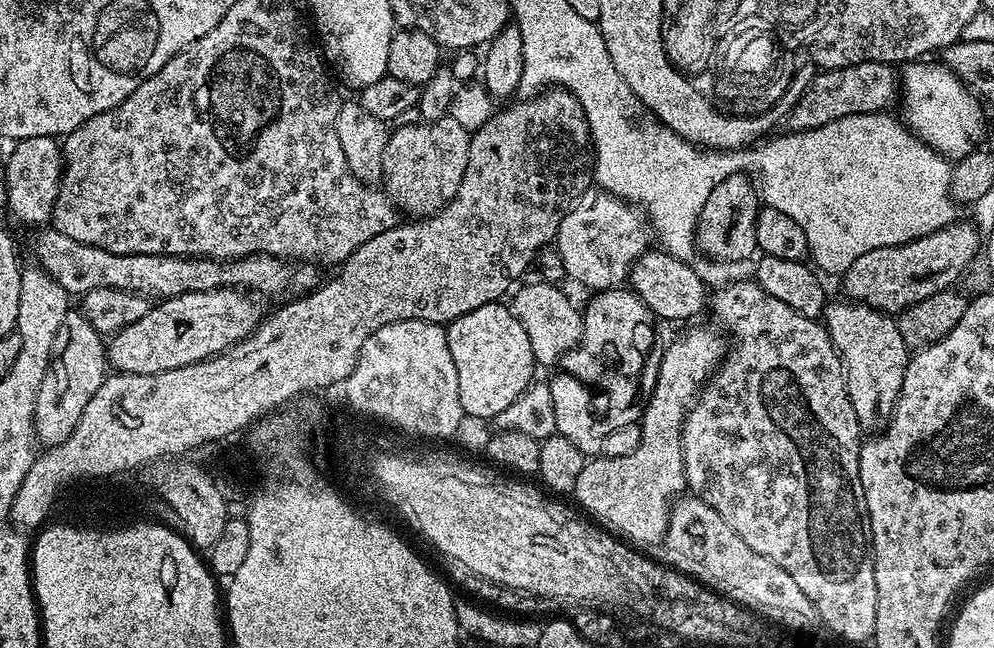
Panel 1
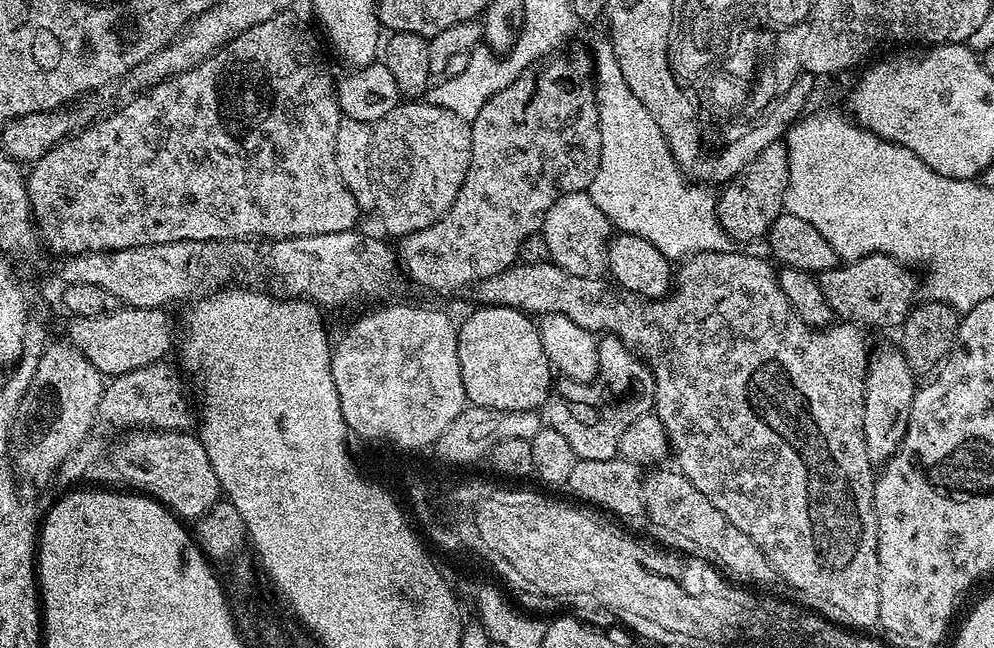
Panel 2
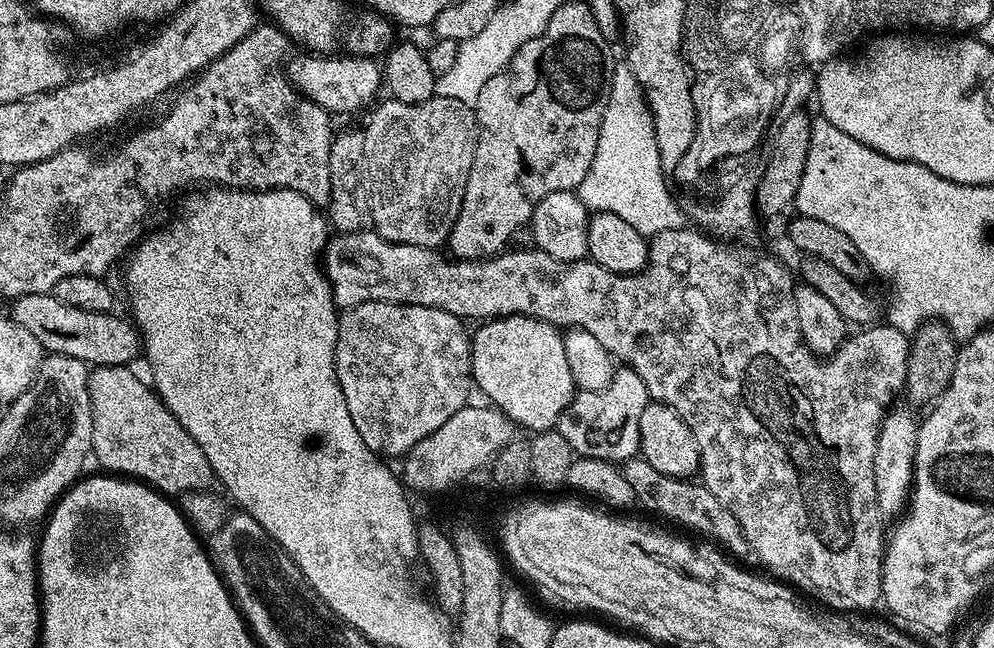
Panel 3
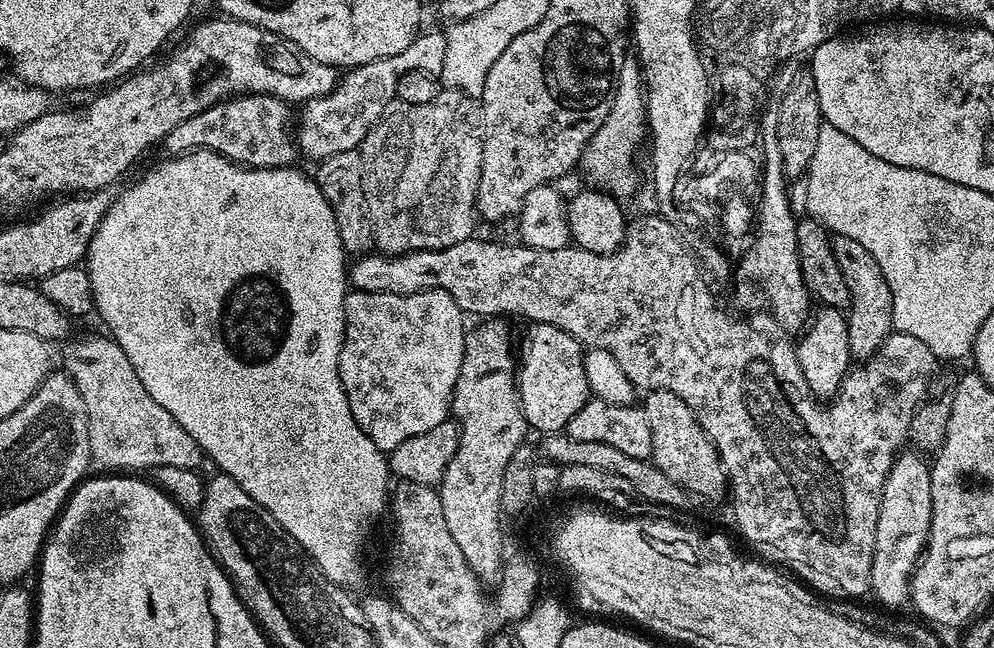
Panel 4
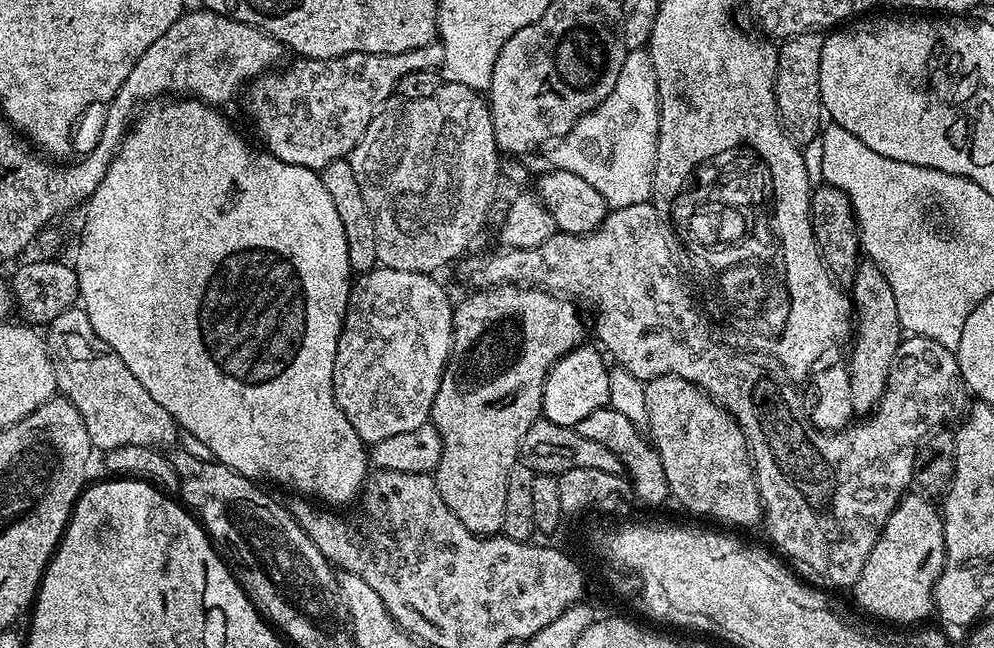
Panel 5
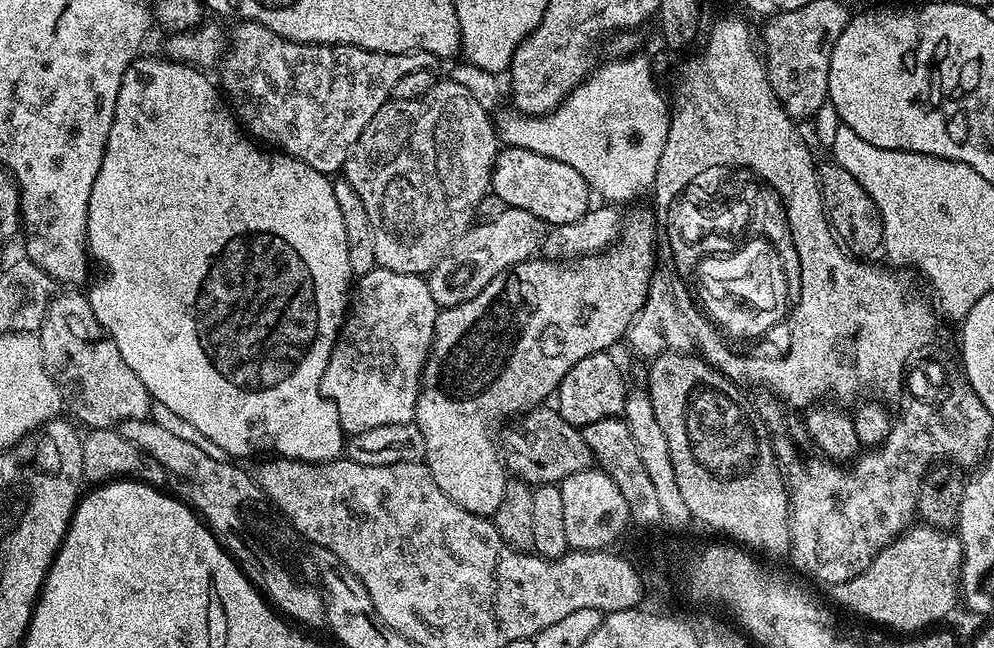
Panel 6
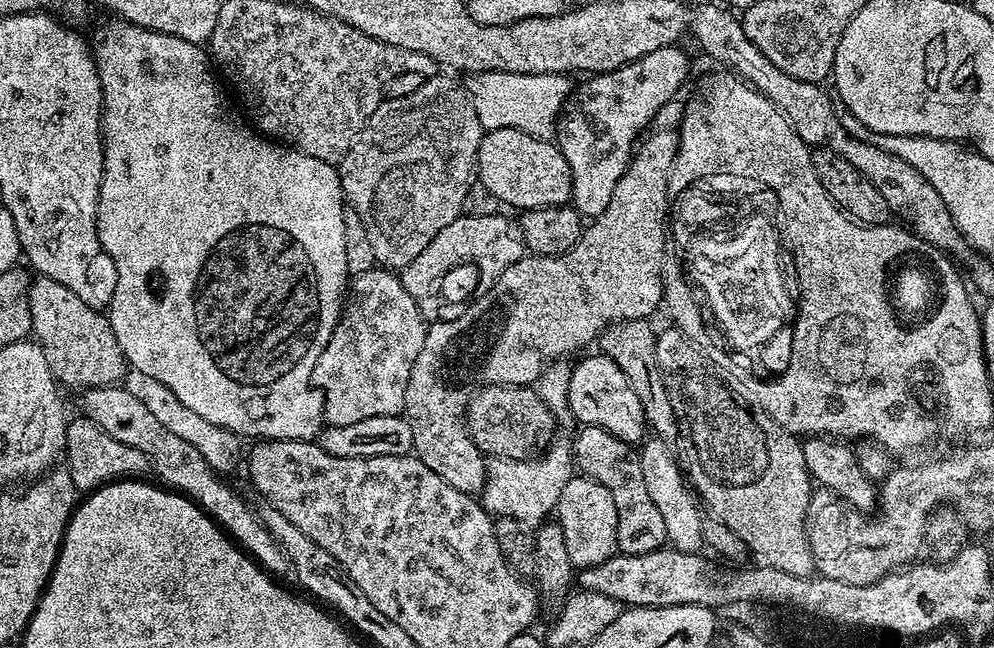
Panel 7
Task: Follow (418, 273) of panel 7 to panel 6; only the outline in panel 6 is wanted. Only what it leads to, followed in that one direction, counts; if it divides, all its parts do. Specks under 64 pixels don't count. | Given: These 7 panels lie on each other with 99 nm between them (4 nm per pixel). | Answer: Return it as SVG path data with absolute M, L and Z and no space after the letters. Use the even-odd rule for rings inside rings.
M507 207L504 214L493 220L473 223L446 250L446 254L427 273L430 294L440 308L461 304L465 299L474 298L502 270L523 260L533 259L541 251L546 235L544 221L538 219L530 210Z

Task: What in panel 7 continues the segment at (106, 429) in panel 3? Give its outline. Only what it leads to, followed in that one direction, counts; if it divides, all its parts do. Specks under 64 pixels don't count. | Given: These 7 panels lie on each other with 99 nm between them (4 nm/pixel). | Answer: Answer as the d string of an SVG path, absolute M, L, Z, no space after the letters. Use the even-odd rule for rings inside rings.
M37 275L30 286L31 335L42 345L52 375L65 389L101 388L107 384L119 385L125 379L126 361L118 346L118 338L114 338L114 330L107 315L103 311L95 312L92 306L78 298L74 290L62 286L62 282L54 282L54 278L49 276Z

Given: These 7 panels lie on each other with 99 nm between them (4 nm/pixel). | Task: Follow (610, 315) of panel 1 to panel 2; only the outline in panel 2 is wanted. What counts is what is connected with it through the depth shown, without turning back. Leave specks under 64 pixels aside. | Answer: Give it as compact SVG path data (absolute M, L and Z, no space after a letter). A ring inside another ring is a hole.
M601 335L598 340L598 362L600 363L600 375L597 386L568 386L565 392L557 391L549 395L546 405L547 427L558 430L566 442L574 450L577 458L582 460L615 460L620 451L622 436L641 413L648 414L653 411L654 397L656 395L656 379L652 376L652 369L629 350L617 336Z

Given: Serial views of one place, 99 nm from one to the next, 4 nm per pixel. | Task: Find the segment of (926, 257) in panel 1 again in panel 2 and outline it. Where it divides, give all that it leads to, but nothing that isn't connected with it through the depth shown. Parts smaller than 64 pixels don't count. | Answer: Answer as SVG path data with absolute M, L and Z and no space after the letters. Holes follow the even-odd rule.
M872 252L860 260L844 262L839 266L841 268L825 267L828 269L818 276L822 294L826 294L826 302L830 302L833 317L864 330L899 329L918 300L917 273L909 270L893 256L883 256L881 252Z

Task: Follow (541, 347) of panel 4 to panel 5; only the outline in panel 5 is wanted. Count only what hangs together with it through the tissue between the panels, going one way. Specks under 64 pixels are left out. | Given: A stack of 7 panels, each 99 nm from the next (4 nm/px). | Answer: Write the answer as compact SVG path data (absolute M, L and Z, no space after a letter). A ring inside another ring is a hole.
M581 346L572 352L567 352L548 371L548 380L544 383L544 393L542 394L543 419L554 422L558 426L575 428L578 422L582 422L582 418L586 418L586 414L594 414L594 410L609 407L609 365L604 365L605 357L599 347L588 347Z

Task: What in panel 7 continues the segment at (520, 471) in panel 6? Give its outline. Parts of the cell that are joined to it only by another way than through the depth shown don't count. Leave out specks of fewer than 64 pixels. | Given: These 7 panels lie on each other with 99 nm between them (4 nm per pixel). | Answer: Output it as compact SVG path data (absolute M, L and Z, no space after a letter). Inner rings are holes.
M485 384L473 392L472 401L468 403L466 423L472 441L481 453L485 457L501 460L529 459L530 454L549 443L554 429L552 411L539 391L535 387L518 384Z

